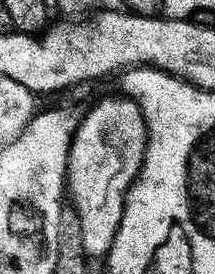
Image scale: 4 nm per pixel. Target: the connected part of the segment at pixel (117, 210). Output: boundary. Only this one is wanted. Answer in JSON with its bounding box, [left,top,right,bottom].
[65,96,147,256]

